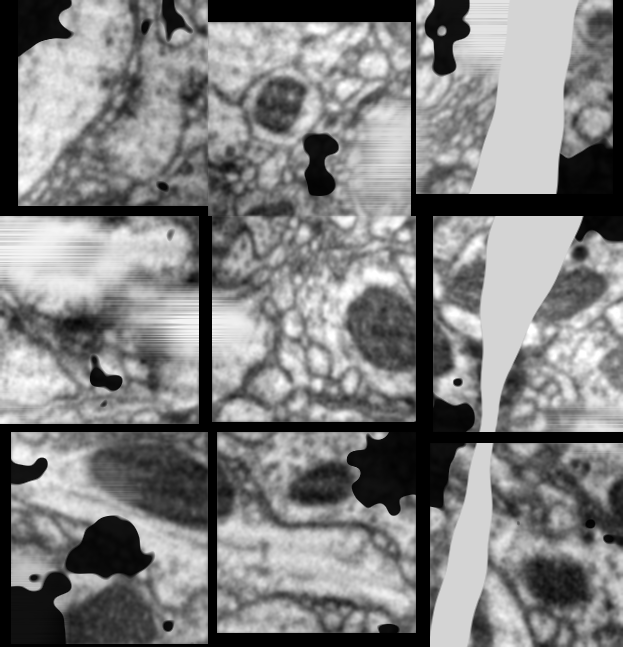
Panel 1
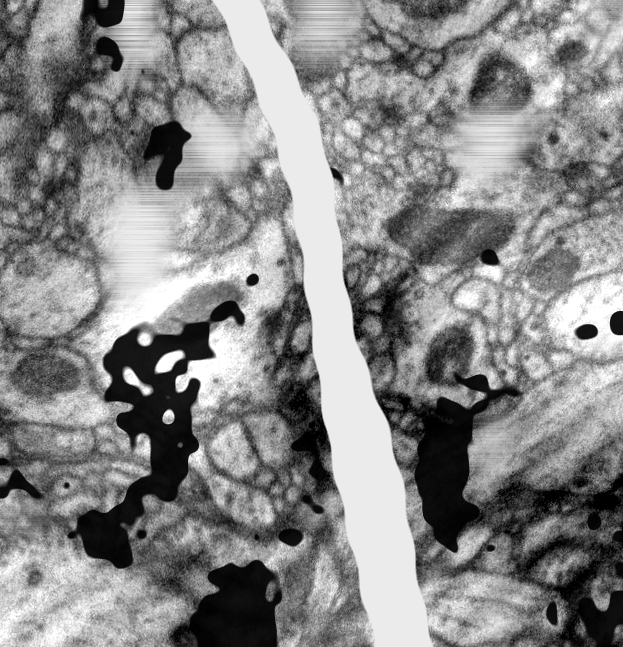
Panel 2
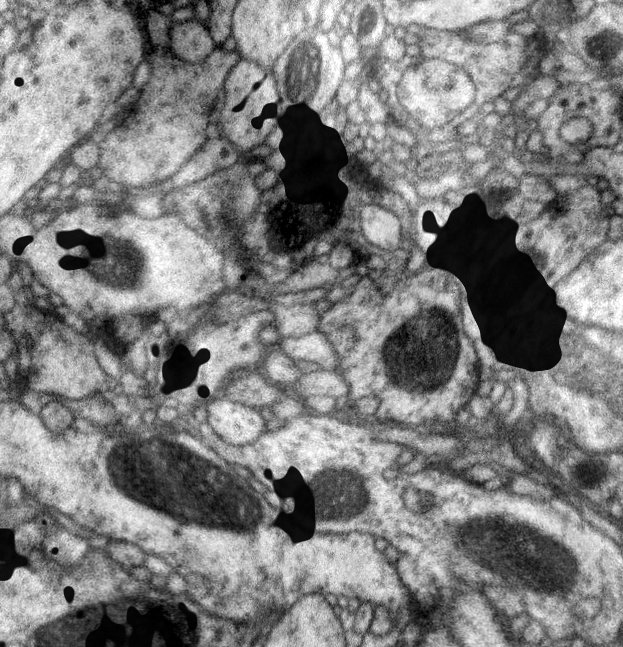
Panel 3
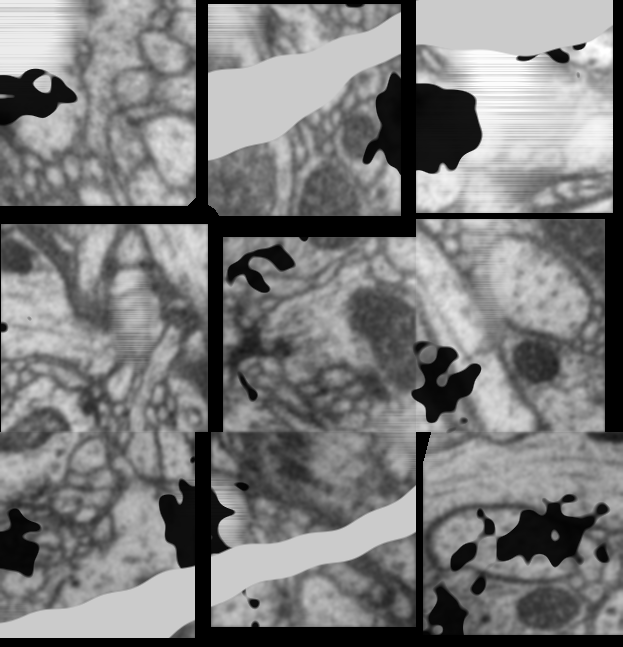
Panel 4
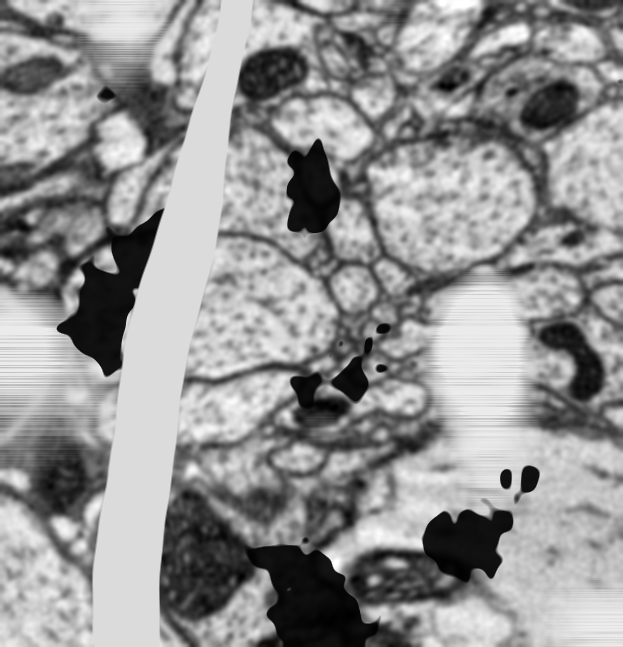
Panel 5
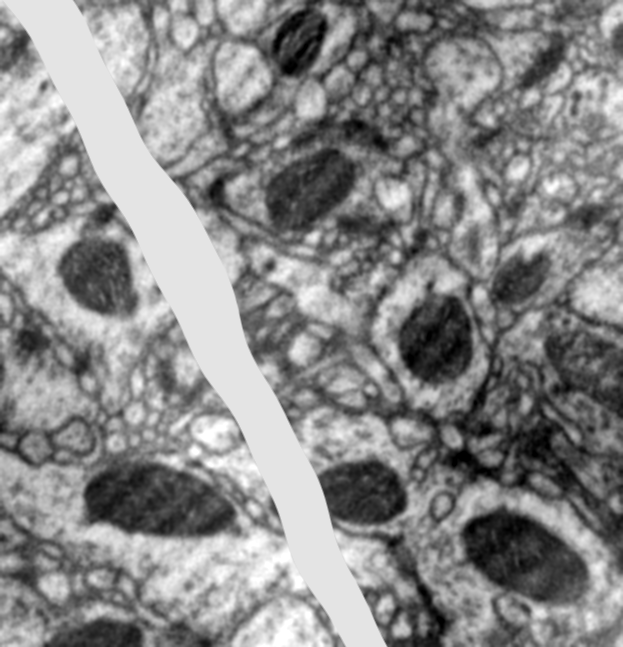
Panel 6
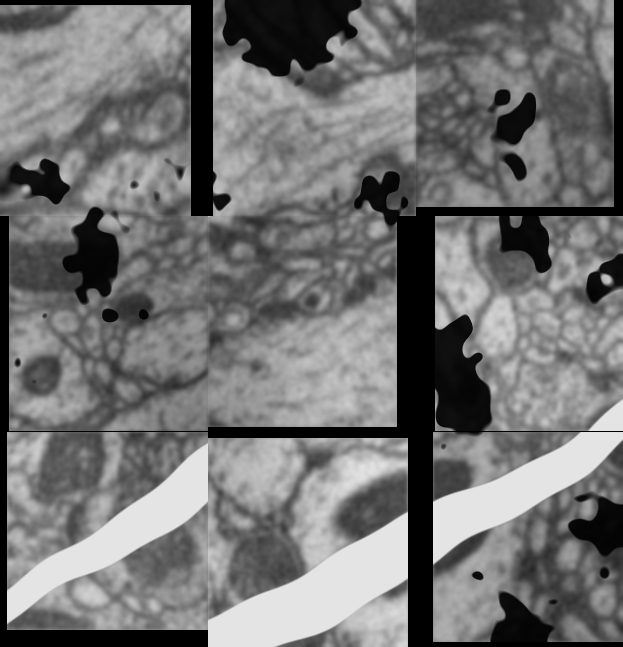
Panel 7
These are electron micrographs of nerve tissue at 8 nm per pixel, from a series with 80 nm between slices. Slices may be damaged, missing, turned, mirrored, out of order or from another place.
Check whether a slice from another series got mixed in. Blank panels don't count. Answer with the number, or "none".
5

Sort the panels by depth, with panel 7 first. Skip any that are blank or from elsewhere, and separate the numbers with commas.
7, 2, 4, 1, 3, 6

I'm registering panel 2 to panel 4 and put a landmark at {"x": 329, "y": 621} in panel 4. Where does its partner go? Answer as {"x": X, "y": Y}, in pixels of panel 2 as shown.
{"x": 46, "y": 394}

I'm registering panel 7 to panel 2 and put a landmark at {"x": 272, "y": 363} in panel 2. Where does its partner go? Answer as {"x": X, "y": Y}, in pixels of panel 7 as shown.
{"x": 538, "y": 588}

